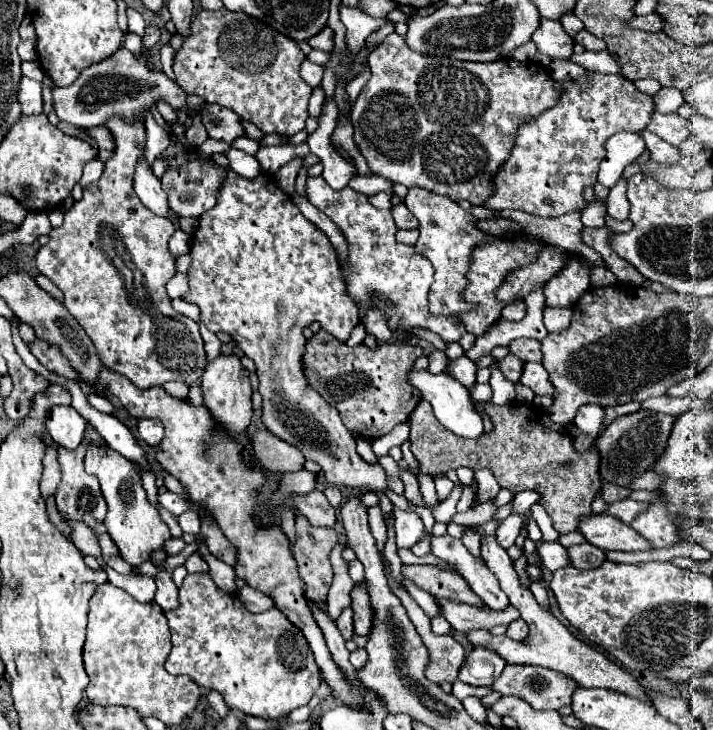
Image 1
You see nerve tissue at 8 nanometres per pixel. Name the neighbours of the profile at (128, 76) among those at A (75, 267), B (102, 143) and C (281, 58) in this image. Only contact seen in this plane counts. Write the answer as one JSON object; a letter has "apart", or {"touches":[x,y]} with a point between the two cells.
{"A":{"touches":[107,117]},"B":{"touches":[94,126]},"C":{"touches":[180,87]}}

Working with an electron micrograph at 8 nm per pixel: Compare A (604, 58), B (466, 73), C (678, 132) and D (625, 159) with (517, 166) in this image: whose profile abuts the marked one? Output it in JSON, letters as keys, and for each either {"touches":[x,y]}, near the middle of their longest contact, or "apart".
{"A":{"touches":[602,72]},"B":{"touches":[515,135]},"C":{"touches":[650,120]},"D":{"touches":[605,149]}}

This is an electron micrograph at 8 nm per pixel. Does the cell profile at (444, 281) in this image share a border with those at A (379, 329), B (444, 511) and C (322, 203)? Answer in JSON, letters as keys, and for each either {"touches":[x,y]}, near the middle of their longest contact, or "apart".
{"A":"apart","B":"apart","C":{"touches":[431,285]}}

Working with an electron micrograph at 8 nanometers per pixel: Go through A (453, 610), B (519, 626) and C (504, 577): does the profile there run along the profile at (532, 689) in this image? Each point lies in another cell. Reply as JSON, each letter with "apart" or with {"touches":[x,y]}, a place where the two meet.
{"A":"apart","B":"apart","C":{"touches":[547,668]}}

